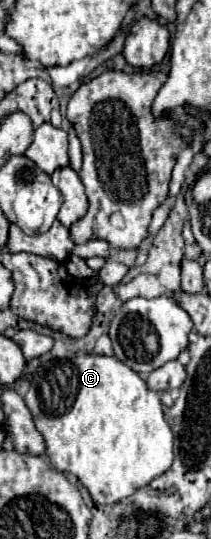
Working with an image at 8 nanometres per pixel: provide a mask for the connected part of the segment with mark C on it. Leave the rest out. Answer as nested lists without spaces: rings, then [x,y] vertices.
[[[70,355],[66,359],[46,359],[36,369],[24,401],[32,413],[36,429],[46,441],[46,455],[54,469],[72,473],[102,505],[118,503],[154,477],[166,473],[174,459],[174,435],[166,413],[179,395],[178,389],[152,391],[146,381],[114,355]]]

